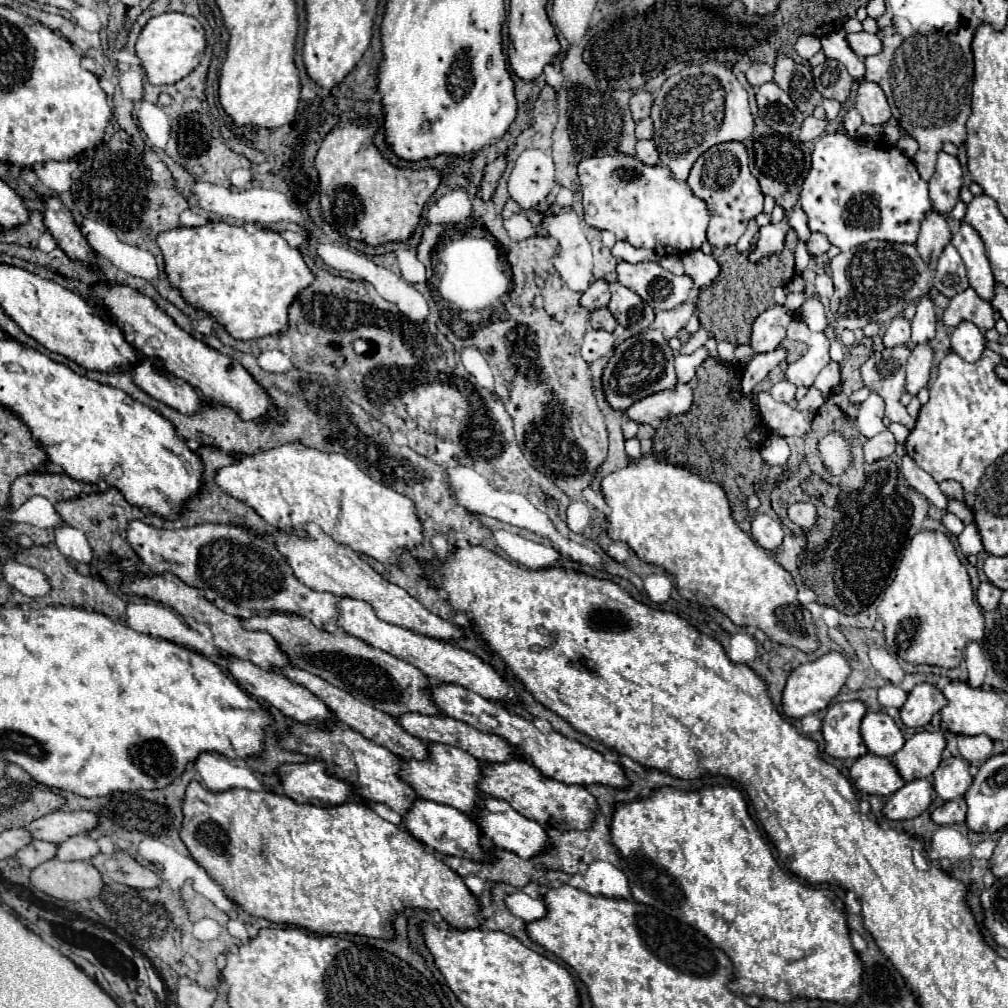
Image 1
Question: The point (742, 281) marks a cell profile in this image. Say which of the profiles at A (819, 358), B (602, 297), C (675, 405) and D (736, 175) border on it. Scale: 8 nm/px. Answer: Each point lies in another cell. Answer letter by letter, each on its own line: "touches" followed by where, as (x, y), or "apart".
A: apart
B: apart
C: apart
D: touches (723, 247)

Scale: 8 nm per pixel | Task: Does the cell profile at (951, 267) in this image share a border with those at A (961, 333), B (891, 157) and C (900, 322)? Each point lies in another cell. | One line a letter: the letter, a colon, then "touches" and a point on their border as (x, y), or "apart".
A: apart
B: apart
C: apart

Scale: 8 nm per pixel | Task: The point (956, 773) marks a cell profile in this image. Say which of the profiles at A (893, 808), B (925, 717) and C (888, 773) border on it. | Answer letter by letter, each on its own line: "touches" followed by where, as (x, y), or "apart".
A: touches (933, 788)
B: apart
C: apart

